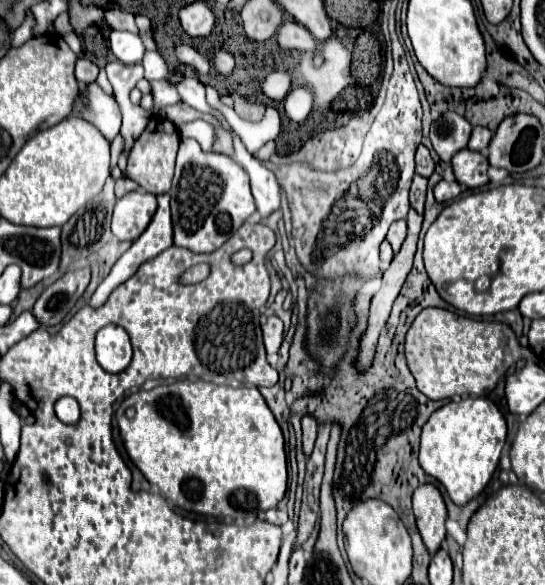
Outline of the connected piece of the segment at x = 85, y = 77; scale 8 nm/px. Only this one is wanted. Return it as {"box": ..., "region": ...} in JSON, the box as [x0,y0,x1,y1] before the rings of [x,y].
{"box":[74,59,98,85],"region":[[[78,59],[76,61],[76,69],[74,69],[76,81],[82,85],[88,85],[96,79],[98,75],[98,65],[94,65],[90,59]]]}

